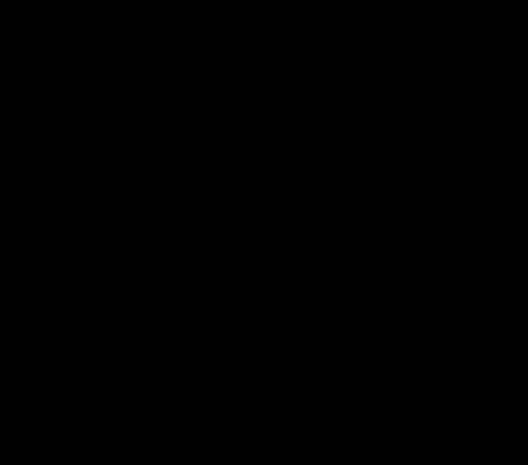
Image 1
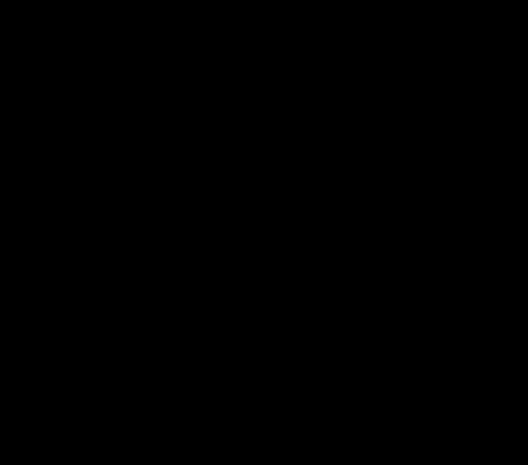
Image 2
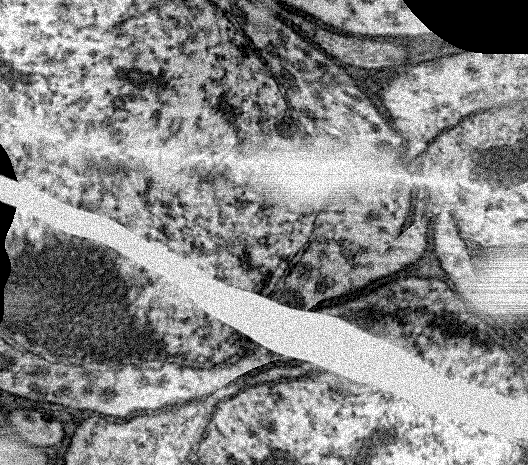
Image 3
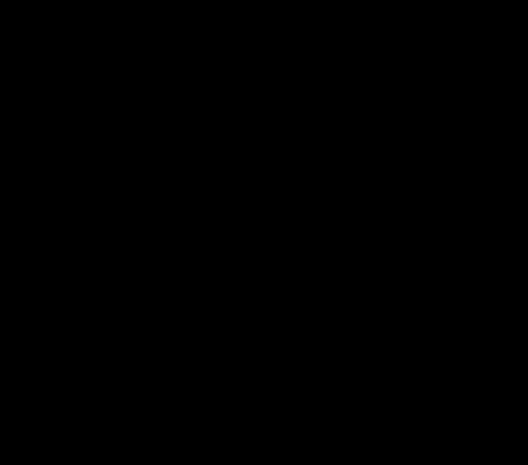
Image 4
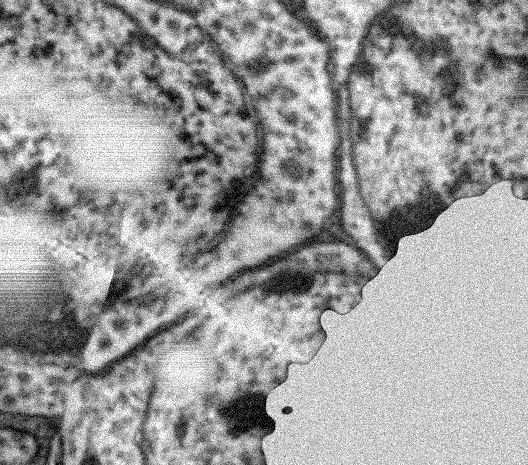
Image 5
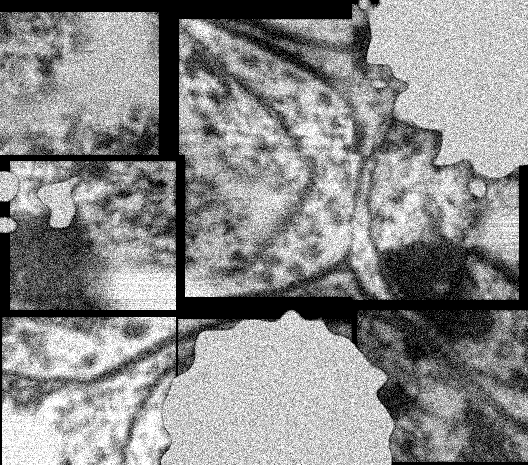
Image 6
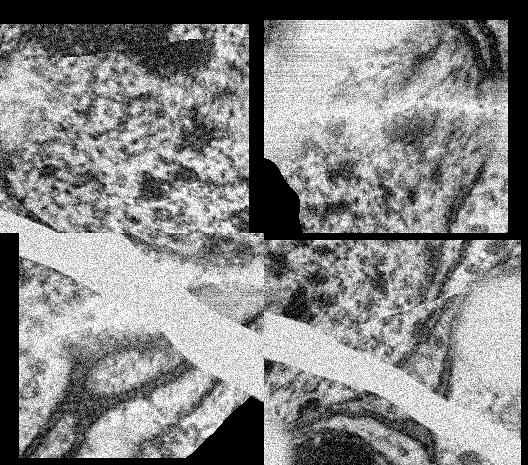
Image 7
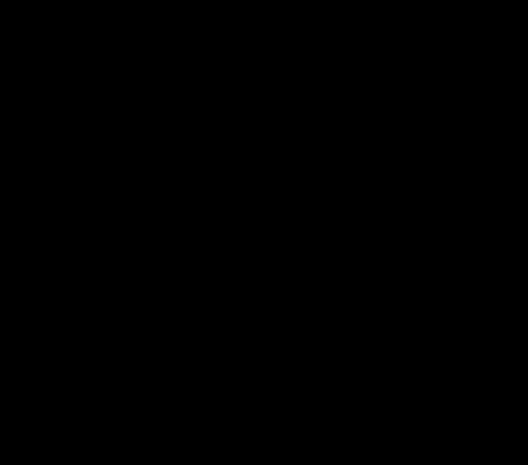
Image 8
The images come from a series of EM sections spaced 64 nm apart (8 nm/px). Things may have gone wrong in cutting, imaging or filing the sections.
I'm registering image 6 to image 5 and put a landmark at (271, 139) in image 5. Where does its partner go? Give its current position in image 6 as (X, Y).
(322, 181)

